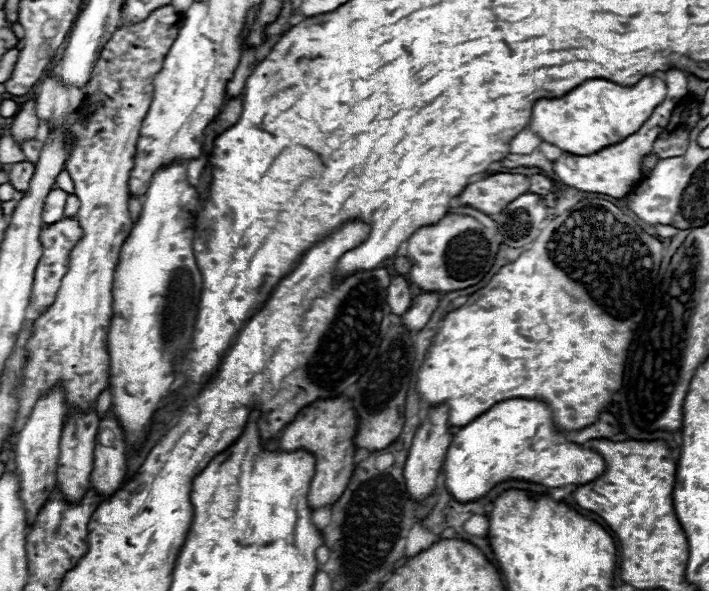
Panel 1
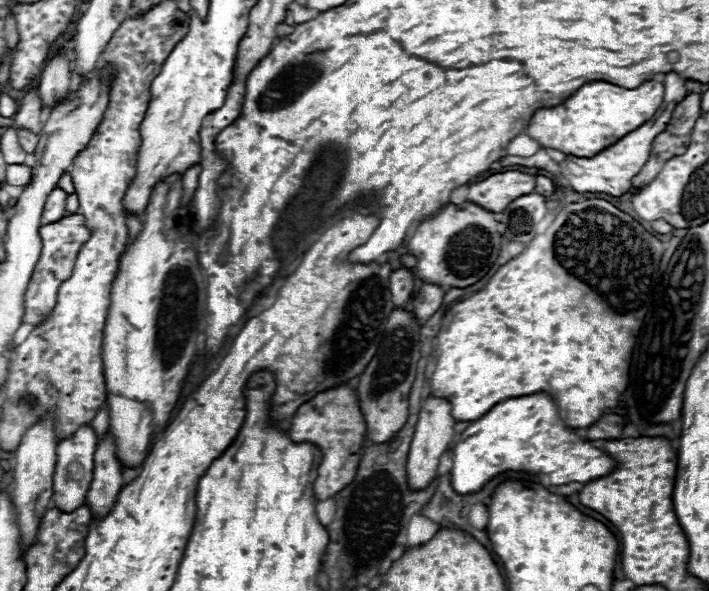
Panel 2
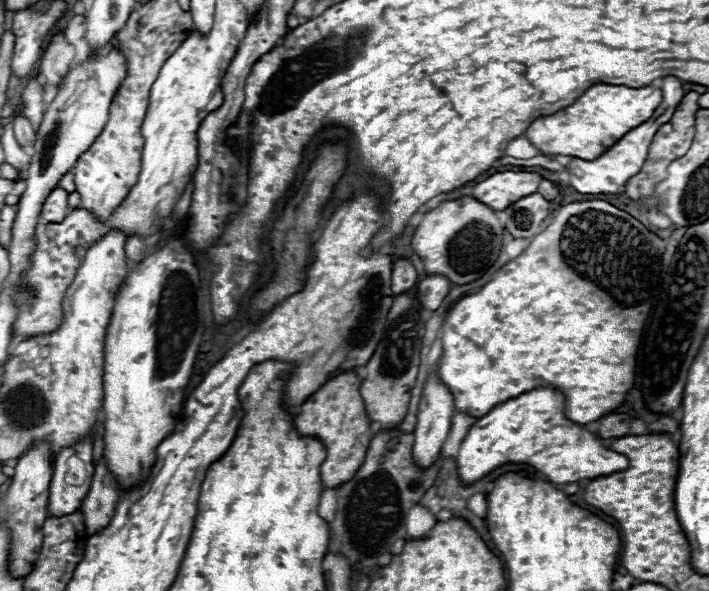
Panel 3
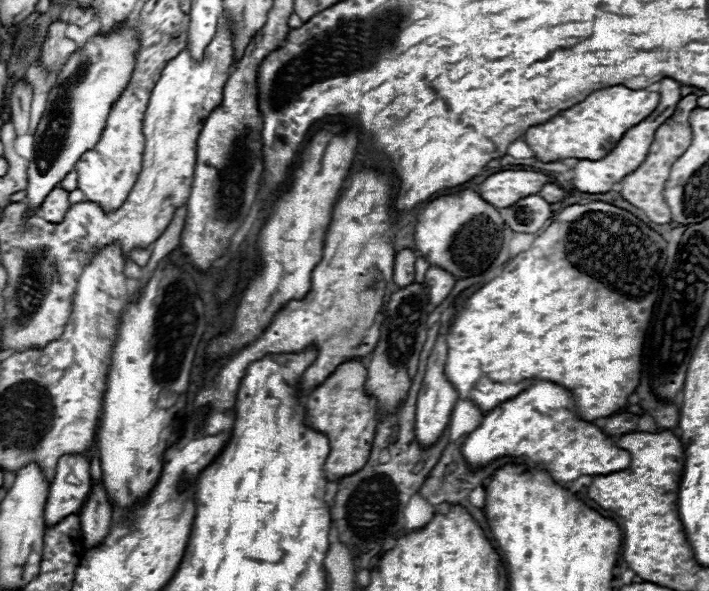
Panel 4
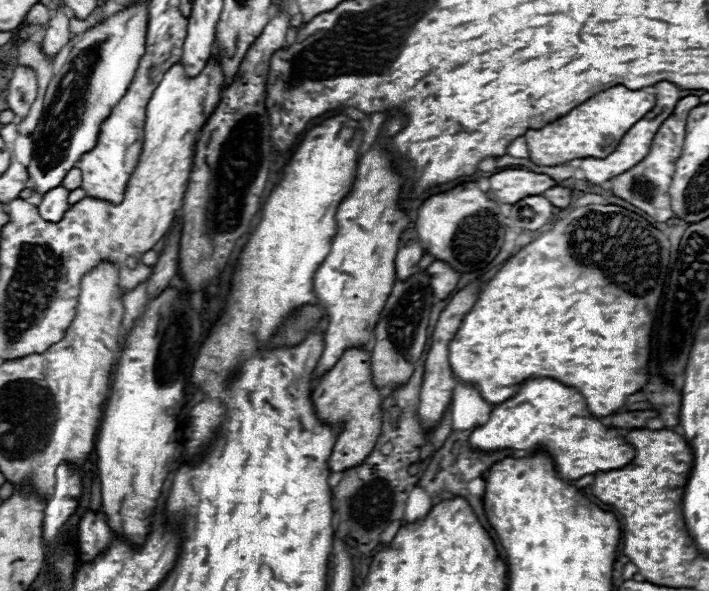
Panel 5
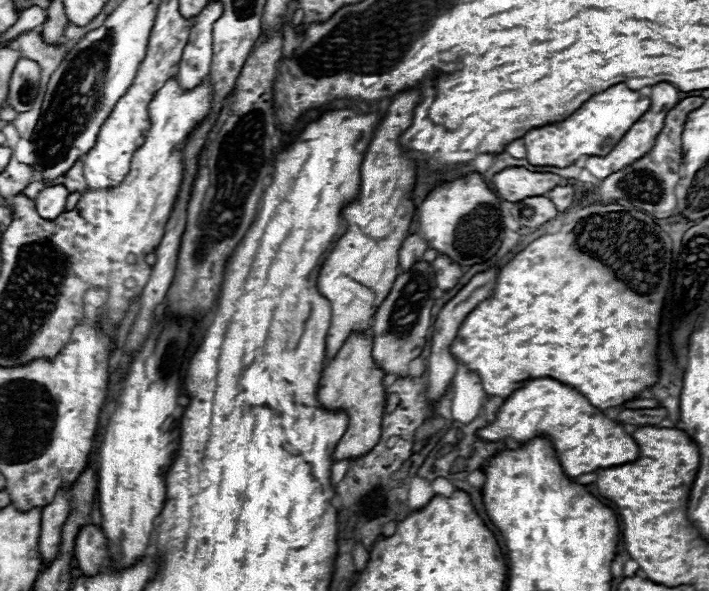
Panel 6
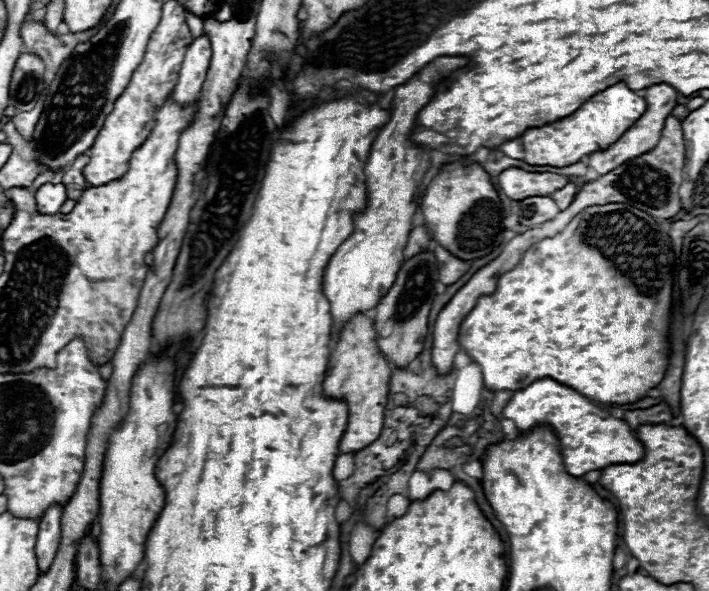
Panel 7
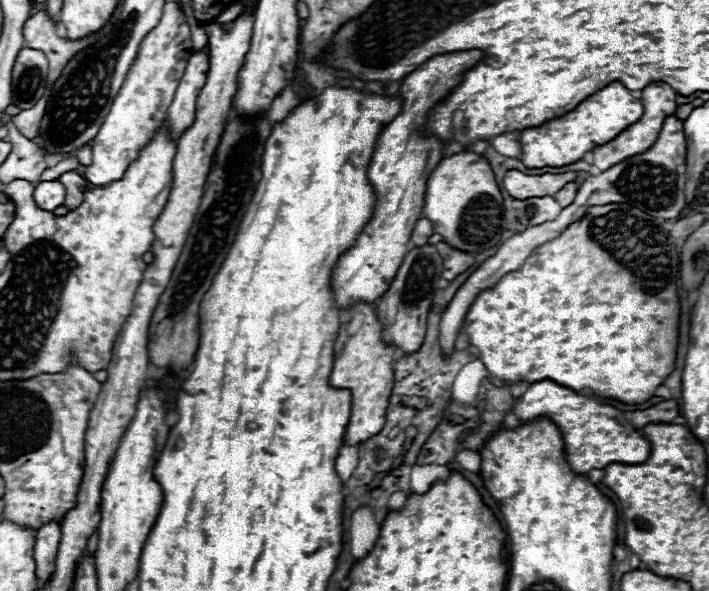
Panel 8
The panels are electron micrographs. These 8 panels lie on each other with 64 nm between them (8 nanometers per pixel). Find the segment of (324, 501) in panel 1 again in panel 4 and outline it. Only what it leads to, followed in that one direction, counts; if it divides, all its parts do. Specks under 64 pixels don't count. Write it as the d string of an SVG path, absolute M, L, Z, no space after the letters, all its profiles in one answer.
M360 360L344 362L332 376L328 376L328 380L324 380L318 388L314 388L302 402L306 408L304 424L328 436L330 454L324 462L324 474L330 482L350 476L352 472L358 472L368 460L368 452L372 448L372 440L378 426L376 420L378 410L376 400L366 396L364 382L366 382L364 364Z

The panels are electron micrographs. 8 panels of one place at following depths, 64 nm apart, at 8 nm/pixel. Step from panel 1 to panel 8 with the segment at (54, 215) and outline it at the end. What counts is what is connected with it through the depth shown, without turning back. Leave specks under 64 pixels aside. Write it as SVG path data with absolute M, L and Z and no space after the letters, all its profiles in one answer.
M58 180L38 182L38 186L34 188L34 200L42 210L54 212L58 206L64 204L64 198L66 198L66 190L64 184Z

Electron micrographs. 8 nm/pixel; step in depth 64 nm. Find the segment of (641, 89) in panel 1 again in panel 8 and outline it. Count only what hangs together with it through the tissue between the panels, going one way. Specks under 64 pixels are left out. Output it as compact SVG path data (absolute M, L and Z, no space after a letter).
M612 82L606 88L594 92L586 100L582 100L572 112L544 122L536 128L526 128L520 132L522 144L522 162L528 168L544 168L544 166L566 166L582 160L586 152L592 152L600 144L608 144L614 140L628 124L634 124L644 114L644 106L640 98L634 98L630 90L622 82Z

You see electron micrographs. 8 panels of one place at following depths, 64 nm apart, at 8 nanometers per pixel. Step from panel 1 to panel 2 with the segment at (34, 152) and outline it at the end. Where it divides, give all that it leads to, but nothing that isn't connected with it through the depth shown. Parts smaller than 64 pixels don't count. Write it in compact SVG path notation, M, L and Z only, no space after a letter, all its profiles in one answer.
M20 130L18 132L18 142L20 146L28 152L28 154L34 154L36 152L36 146L38 146L38 136L28 132L28 130Z

